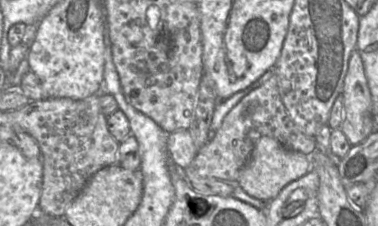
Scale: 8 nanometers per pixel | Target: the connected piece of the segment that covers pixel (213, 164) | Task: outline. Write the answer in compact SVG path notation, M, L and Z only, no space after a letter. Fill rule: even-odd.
M274 74L228 112L213 139L198 149L194 160L184 169L186 179L188 182L218 179L237 184L241 170L248 162L256 142L262 137L275 138L284 147L304 155L309 155L317 147L315 138L306 136L291 120L282 102Z

